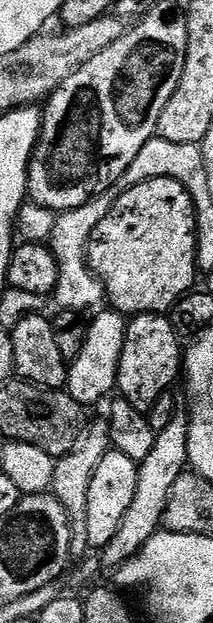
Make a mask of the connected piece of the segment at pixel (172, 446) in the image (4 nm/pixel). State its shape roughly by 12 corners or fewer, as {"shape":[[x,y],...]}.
{"shape":[[188,419],[157,433],[138,492],[105,567],[120,567],[161,533],[174,480],[187,466]]}

